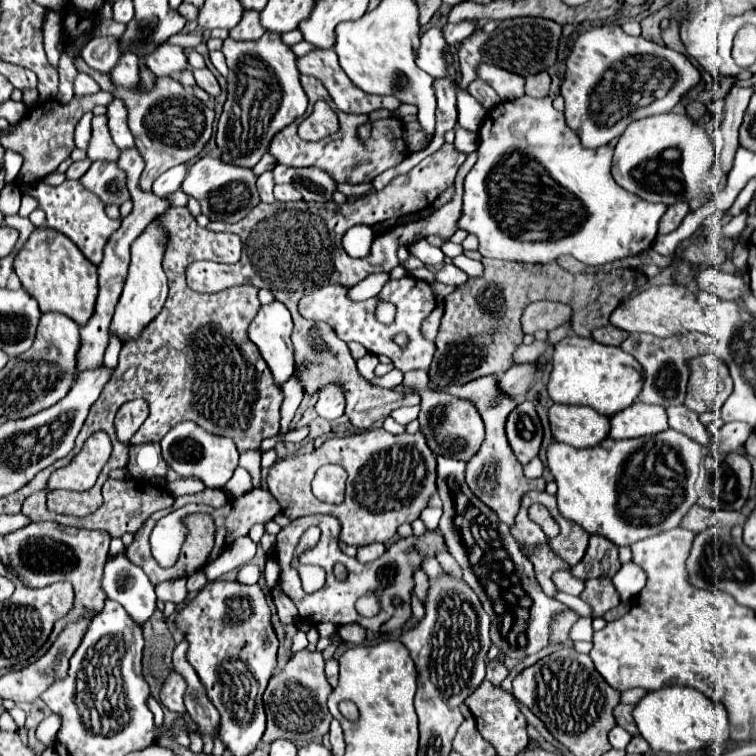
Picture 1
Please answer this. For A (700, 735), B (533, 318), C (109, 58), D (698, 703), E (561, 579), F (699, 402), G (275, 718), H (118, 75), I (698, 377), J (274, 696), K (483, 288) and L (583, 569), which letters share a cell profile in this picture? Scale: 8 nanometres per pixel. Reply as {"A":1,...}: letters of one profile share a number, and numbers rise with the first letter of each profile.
{"A":1,"B":2,"C":3,"D":1,"E":4,"F":5,"G":6,"H":7,"I":5,"J":6,"K":8,"L":9}

